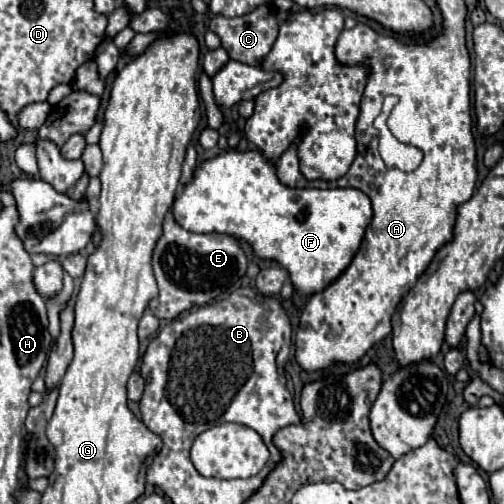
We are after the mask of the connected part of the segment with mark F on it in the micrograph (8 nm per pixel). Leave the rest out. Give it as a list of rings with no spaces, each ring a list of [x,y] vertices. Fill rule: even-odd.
[[[225,151],[195,171],[193,181],[187,183],[173,205],[175,221],[193,233],[227,233],[243,239],[253,247],[253,253],[263,261],[277,261],[289,271],[291,283],[299,295],[313,295],[333,283],[355,257],[365,229],[371,223],[373,211],[369,197],[359,189],[291,189],[279,183],[275,167],[259,155],[259,151],[239,153]]]

